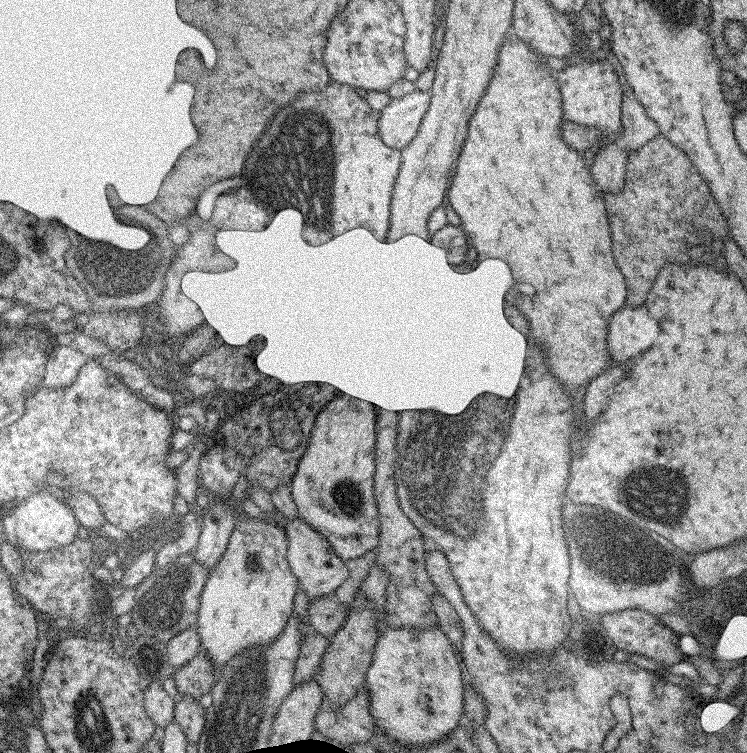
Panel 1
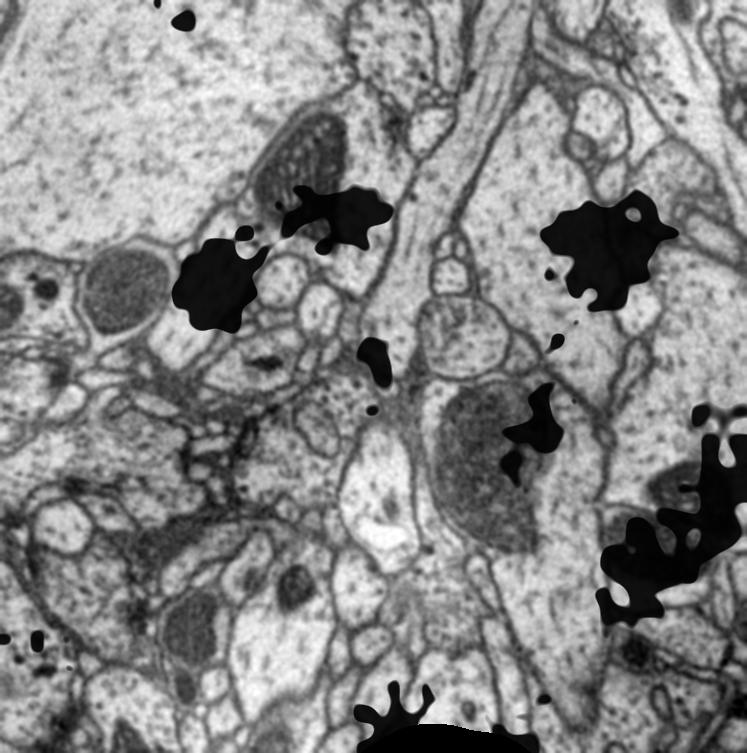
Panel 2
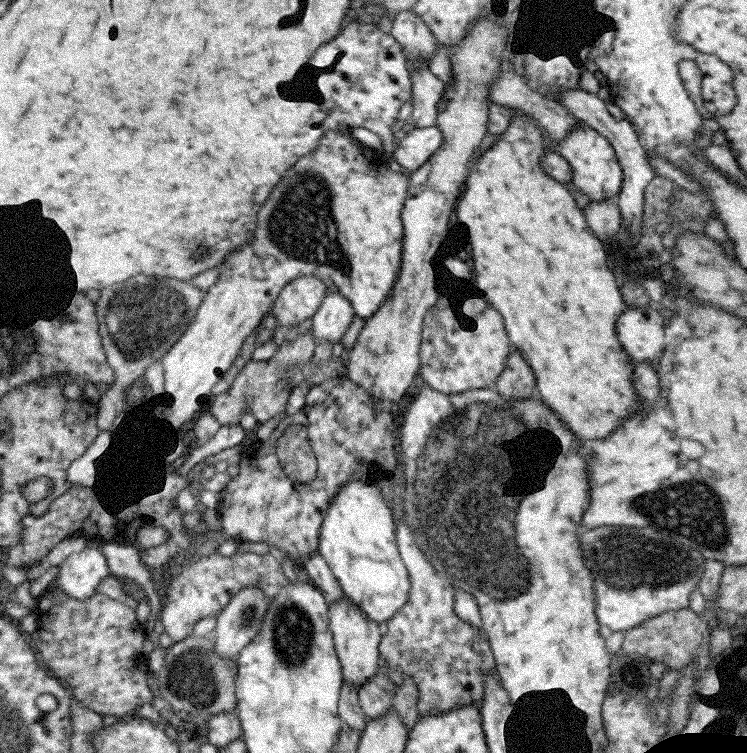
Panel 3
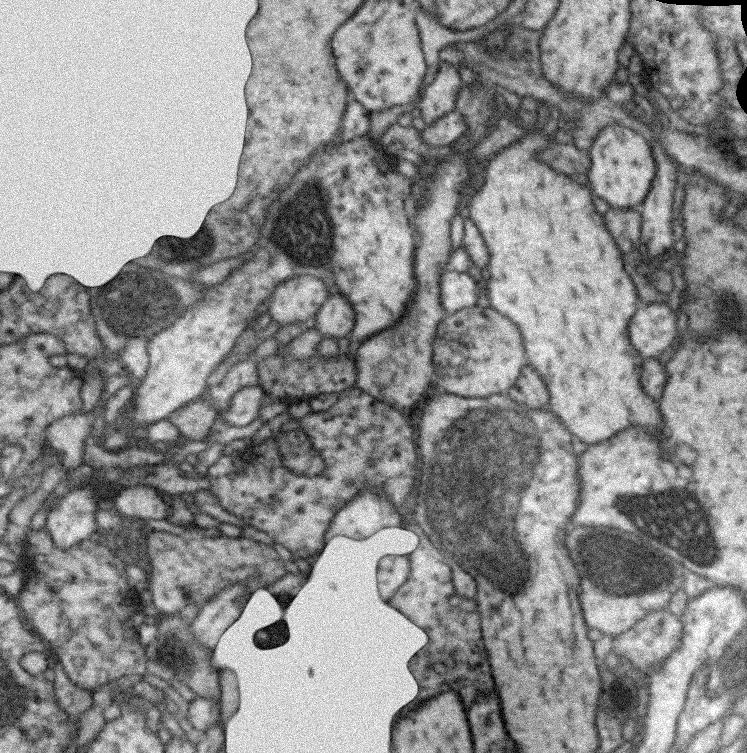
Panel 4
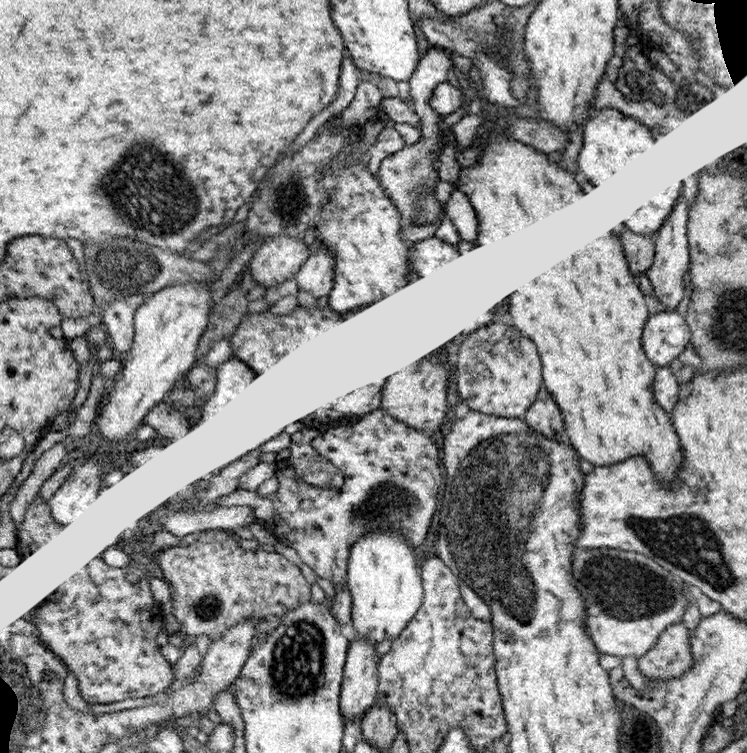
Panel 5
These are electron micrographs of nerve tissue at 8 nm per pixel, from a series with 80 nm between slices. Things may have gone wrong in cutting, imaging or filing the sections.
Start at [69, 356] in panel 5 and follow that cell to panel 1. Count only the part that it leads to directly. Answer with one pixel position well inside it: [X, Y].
[14, 360]

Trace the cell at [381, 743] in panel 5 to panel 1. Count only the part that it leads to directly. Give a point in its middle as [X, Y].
[328, 614]

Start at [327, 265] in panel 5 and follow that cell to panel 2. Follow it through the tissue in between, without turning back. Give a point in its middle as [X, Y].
[317, 316]

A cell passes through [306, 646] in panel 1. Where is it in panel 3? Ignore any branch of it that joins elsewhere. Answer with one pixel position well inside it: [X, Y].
[346, 751]

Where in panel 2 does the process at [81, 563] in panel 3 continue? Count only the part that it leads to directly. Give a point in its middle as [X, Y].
[65, 526]

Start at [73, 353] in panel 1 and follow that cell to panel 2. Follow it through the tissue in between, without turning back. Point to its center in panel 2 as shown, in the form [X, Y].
[74, 397]

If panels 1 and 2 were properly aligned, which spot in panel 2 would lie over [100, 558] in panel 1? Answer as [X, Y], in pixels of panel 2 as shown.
[127, 572]

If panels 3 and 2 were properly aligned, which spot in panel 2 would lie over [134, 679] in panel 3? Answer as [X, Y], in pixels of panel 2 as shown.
[133, 634]

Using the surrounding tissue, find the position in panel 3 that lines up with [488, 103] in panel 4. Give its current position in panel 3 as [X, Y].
[473, 116]

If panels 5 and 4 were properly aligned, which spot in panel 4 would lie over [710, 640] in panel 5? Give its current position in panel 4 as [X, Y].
[692, 615]

